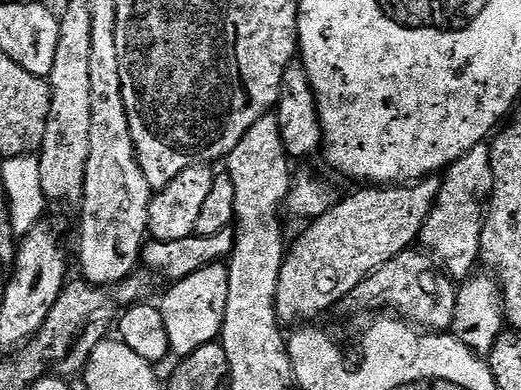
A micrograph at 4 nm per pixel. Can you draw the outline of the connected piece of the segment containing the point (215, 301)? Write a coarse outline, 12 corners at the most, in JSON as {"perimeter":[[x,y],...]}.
{"perimeter":[[229,267],[172,283],[159,301],[178,359],[218,341]]}

